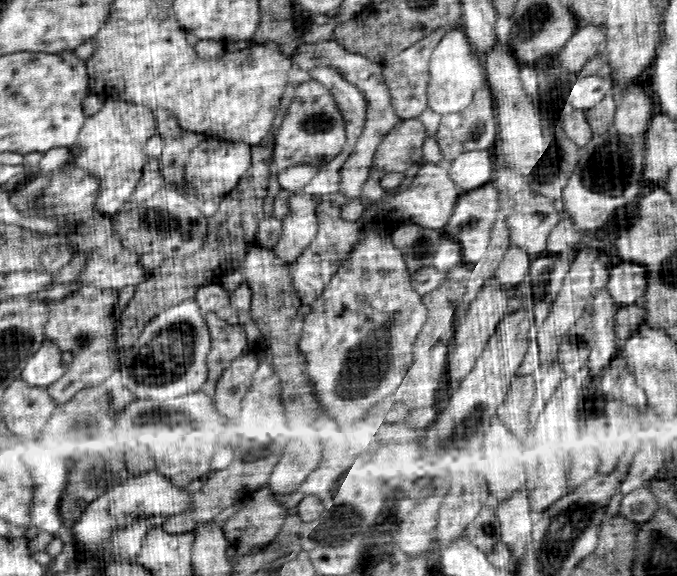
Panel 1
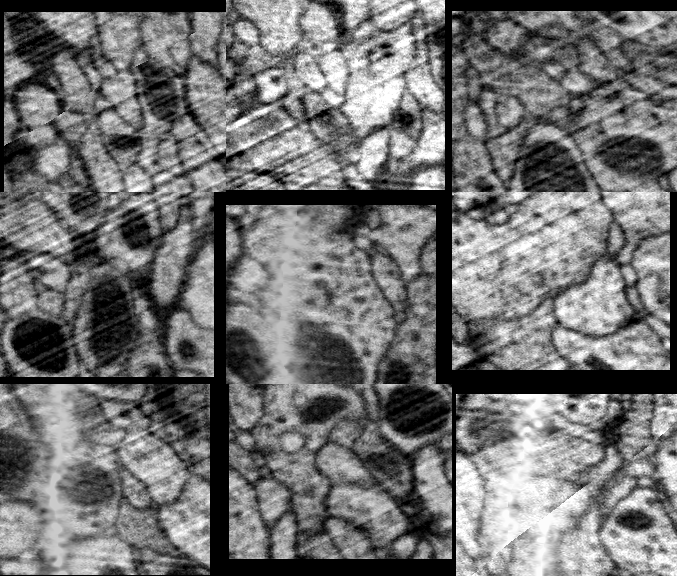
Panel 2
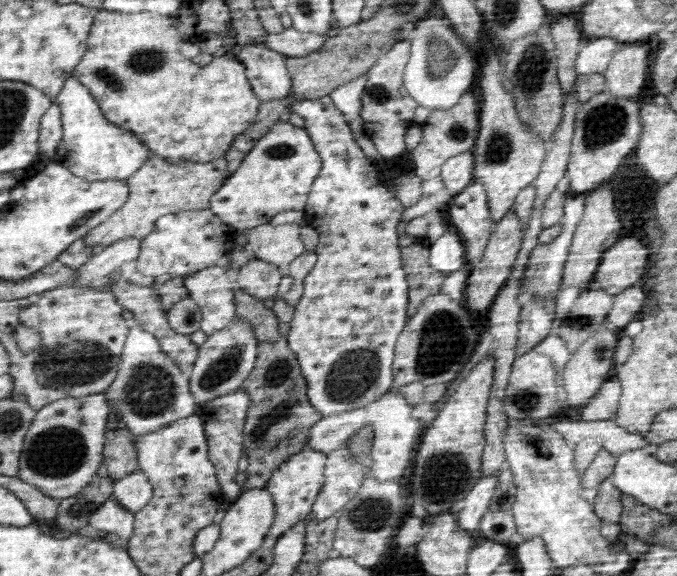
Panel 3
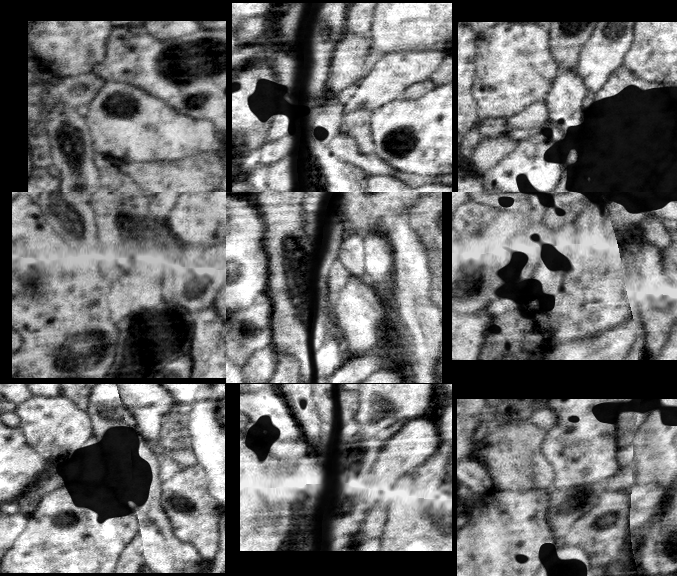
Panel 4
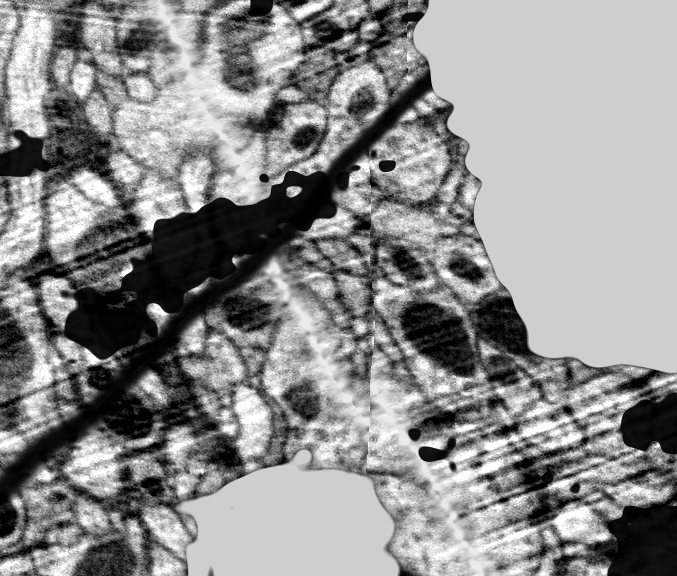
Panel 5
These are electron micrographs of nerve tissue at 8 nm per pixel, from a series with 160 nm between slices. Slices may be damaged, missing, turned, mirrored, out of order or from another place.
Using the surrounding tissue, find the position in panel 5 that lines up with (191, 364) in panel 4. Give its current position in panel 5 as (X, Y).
(476, 349)

